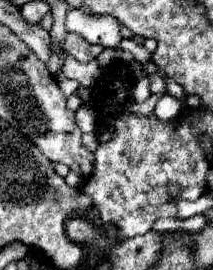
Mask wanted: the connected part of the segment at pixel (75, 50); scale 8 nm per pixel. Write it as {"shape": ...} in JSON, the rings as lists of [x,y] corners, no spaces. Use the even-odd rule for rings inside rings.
{"shape":[[[68,33],[64,39],[64,51],[70,53],[72,57],[76,57],[76,61],[80,63],[88,63],[90,59],[98,57],[102,53],[104,47],[100,45],[90,45],[86,43],[82,37],[78,37],[76,33]]]}

